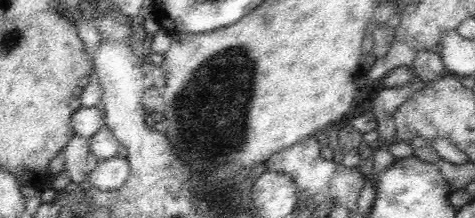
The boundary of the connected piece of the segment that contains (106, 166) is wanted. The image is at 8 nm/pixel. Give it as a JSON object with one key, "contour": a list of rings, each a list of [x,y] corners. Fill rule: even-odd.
{"contour":[[[115,155],[110,159],[98,161],[87,178],[96,191],[117,191],[125,184],[129,173],[128,160]]]}

